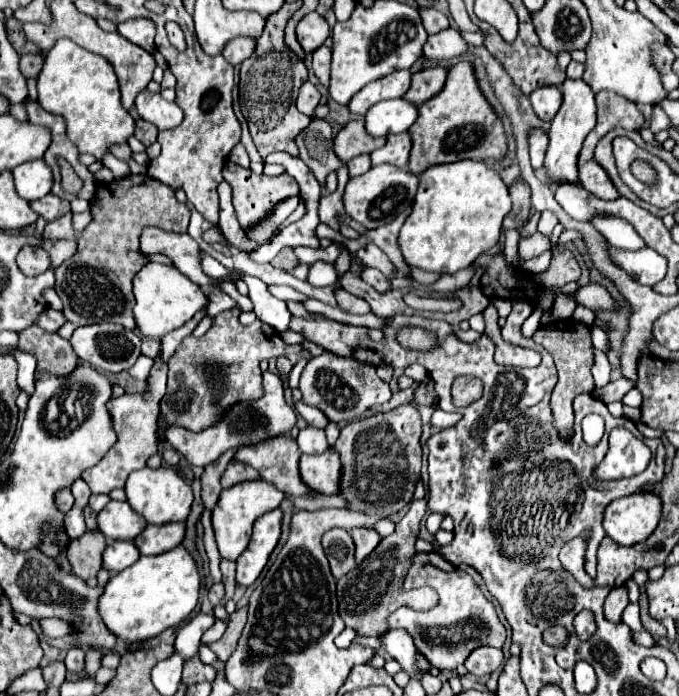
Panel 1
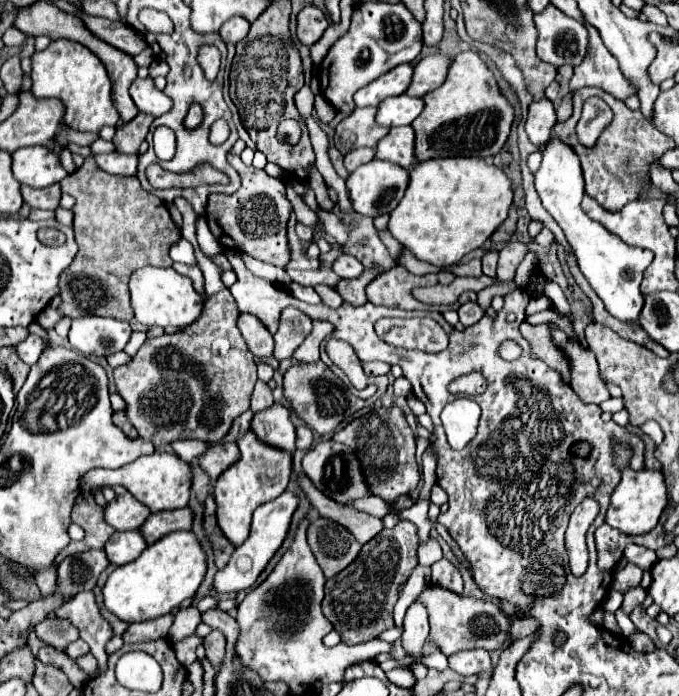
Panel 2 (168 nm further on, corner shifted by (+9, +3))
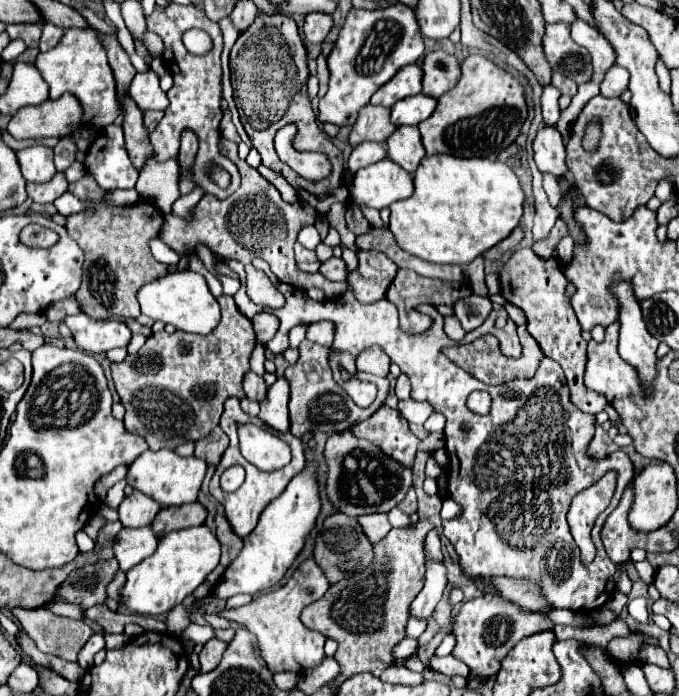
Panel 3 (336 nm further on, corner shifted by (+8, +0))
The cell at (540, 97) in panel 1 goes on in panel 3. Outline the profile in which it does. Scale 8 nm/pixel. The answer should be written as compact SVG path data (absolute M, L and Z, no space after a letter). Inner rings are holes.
M541 127L537 139L533 141L533 151L535 151L535 163L541 173L549 173L557 179L565 177L567 173L565 145L557 129Z

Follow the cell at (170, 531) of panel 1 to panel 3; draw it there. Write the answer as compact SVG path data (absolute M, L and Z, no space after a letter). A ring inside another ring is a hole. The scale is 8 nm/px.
M195 501L195 503L187 503L183 507L163 507L157 513L151 527L157 537L163 537L169 531L203 525L205 517L207 517L207 509Z

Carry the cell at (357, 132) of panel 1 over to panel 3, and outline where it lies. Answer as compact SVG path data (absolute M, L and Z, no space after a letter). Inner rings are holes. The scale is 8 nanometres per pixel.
M365 105L359 111L359 119L353 125L349 143L351 147L363 143L363 141L377 141L385 143L385 139L397 129L391 119L391 111L387 107L377 107L377 105Z

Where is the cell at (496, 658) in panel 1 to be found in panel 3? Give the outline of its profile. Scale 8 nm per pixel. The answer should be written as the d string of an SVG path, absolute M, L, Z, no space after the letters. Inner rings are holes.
M433 655L433 657L429 659L429 669L439 671L439 673L443 673L445 677L453 677L453 675L469 677L469 667L467 667L463 661L455 659L455 657L437 657L437 655Z

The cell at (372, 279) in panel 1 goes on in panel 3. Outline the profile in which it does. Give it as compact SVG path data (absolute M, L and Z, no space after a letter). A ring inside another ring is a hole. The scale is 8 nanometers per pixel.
M331 257L331 259L325 261L325 263L321 263L319 273L321 273L325 279L329 279L329 281L345 281L345 277L347 277L343 259L335 259L335 257Z

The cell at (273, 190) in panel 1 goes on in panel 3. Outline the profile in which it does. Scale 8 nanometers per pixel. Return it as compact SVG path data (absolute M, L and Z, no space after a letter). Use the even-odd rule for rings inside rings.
M221 139L219 149L227 159L231 159L241 173L241 187L229 195L227 199L217 199L213 195L203 195L201 201L191 209L191 219L183 219L179 215L165 215L163 231L159 237L179 255L193 255L197 245L209 247L217 261L225 263L229 259L237 259L241 263L251 263L253 257L261 257L271 265L271 271L277 275L281 283L291 283L299 289L319 287L325 291L327 299L335 299L347 291L347 283L333 283L317 273L305 273L295 265L293 245L297 241L297 233L305 225L313 225L317 215L307 209L303 203L285 203L281 193L259 175L257 169L249 167L237 155L237 143L229 139Z

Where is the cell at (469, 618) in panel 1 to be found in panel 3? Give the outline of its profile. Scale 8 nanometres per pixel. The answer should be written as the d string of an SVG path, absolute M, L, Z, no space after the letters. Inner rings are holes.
M483 595L479 599L471 599L467 603L461 605L459 609L459 615L455 617L455 623L453 623L453 633L457 637L457 645L453 649L453 657L461 659L469 669L471 669L471 675L477 675L477 677L495 677L499 673L499 663L501 659L527 635L533 635L533 633L539 633L539 631L547 631L547 629L553 629L553 621L541 613L525 613L521 611L521 607L517 603L511 603L511 601L505 601L501 597L495 597L495 595Z

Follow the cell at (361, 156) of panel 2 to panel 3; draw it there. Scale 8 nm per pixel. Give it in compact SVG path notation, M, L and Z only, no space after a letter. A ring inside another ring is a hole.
M367 141L367 143L361 143L359 147L353 149L353 153L351 153L349 161L347 161L347 167L349 167L351 173L355 173L355 171L359 171L359 169L363 169L363 167L367 167L371 163L377 163L377 161L385 159L385 157L387 157L385 145Z

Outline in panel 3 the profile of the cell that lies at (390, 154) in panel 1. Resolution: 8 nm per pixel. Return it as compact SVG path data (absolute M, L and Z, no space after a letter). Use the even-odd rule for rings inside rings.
M399 127L387 139L387 157L405 171L415 173L419 161L425 157L421 135L417 127Z

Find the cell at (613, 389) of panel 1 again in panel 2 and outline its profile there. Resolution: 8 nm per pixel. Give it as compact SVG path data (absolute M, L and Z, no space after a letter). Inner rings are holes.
M550 324L552 328L552 338L554 342L566 350L568 358L572 360L572 390L584 400L584 402L594 402L594 404L602 404L604 400L610 398L610 392L604 384L602 378L598 378L598 362L596 358L588 356L588 348L580 348L578 342L574 342L572 338L568 338L562 330L558 330L554 324Z

